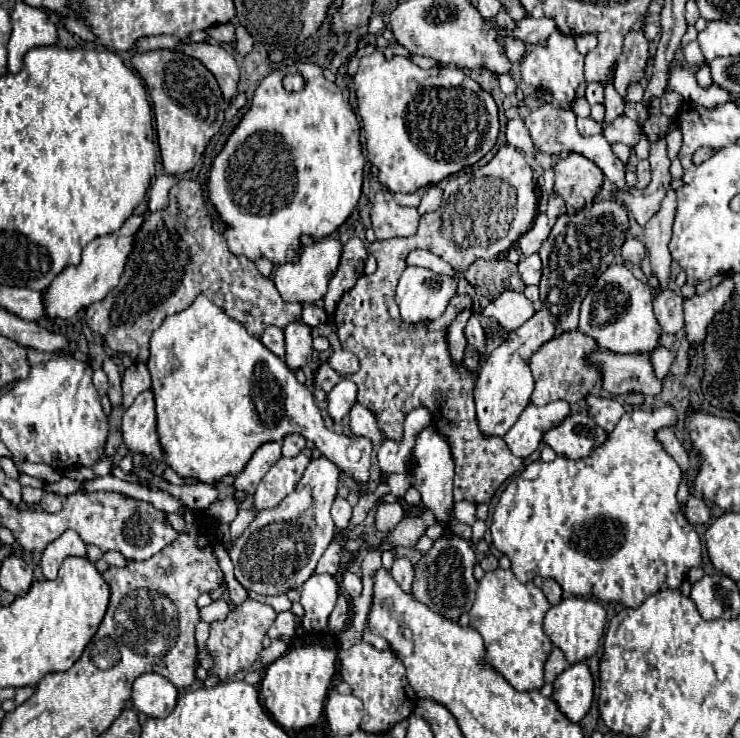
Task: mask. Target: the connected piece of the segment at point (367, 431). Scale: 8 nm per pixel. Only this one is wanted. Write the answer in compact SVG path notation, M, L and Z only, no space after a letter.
M355 403L353 409L351 409L351 431L357 437L371 439L373 443L379 439L379 425L377 425L375 415L359 403Z

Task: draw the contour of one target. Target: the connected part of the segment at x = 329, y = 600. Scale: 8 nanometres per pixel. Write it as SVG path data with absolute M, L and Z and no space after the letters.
M311 575L301 587L301 605L305 609L303 627L307 631L325 631L327 619L337 601L337 583L331 575Z

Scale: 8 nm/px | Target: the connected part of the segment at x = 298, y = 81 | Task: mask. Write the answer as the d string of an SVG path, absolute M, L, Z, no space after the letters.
M287 75L283 79L283 86L289 92L297 92L305 86L305 80L301 75Z

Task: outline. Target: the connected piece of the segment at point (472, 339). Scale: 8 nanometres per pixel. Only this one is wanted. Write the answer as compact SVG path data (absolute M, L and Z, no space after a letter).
M471 315L465 325L465 337L473 347L477 347L479 351L485 351L485 331L475 315Z

